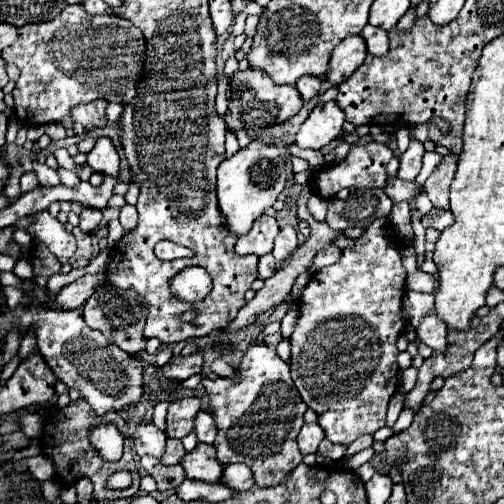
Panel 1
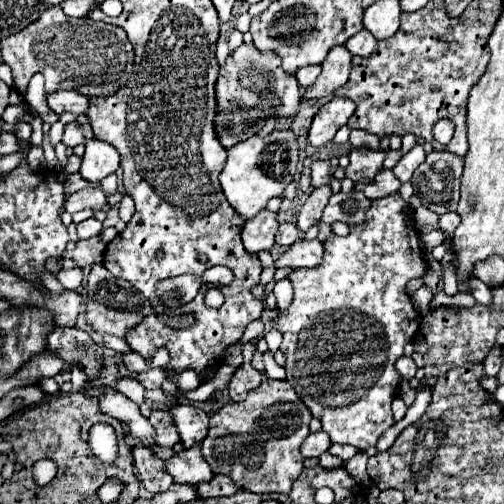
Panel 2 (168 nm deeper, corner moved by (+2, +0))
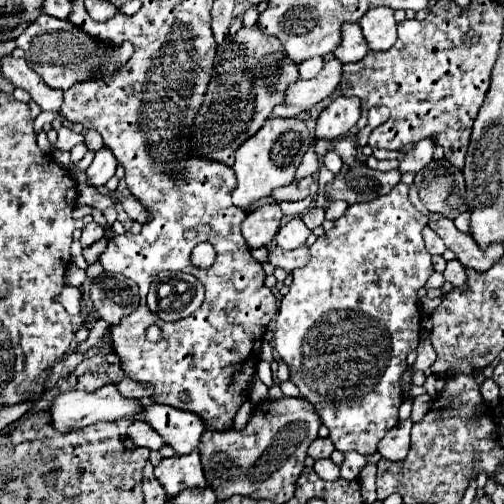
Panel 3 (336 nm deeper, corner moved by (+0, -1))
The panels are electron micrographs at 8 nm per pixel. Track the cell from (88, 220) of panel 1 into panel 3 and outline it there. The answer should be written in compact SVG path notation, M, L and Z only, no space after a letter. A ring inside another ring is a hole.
M91 221L91 223L87 223L87 225L83 225L83 235L81 235L81 245L83 247L89 247L89 245L93 245L95 241L99 241L103 237L103 227L99 225L99 223L95 223L95 221Z

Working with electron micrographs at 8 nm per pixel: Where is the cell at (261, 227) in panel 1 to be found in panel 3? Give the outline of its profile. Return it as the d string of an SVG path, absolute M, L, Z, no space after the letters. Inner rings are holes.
M277 203L263 205L251 213L247 213L243 221L243 237L251 249L267 247L281 227L281 209Z

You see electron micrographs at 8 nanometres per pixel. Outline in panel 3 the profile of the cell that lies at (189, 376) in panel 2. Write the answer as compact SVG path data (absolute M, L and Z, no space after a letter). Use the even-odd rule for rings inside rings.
M125 377L121 383L117 383L117 389L125 395L125 397L151 397L153 389L151 385L143 385L139 381L133 381L129 377Z

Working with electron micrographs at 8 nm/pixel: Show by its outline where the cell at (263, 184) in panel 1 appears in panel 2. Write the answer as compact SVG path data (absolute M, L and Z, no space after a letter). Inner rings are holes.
M273 130L267 136L251 136L241 144L229 148L227 164L219 176L223 192L229 204L245 218L253 218L259 210L267 206L267 202L275 196L281 196L285 186L293 182L299 160L297 136L293 130Z

